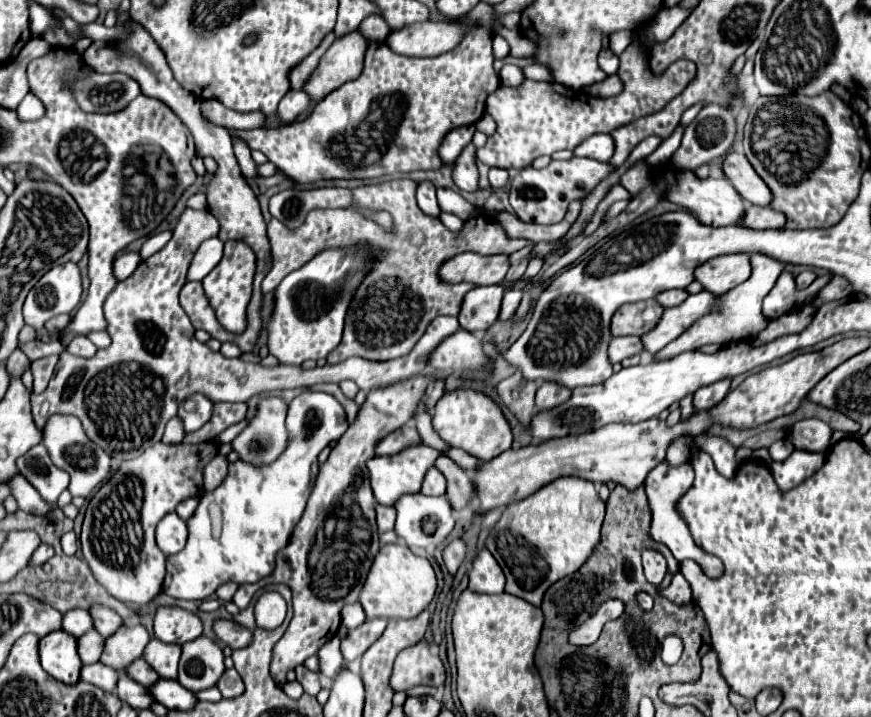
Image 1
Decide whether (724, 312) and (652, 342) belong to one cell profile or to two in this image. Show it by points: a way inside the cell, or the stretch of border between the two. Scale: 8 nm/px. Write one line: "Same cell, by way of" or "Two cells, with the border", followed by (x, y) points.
Two cells, with the border (653, 358), (671, 341), (680, 337), (695, 321), (698, 321), (704, 314), (710, 313), (716, 302), (718, 302), (718, 296)

